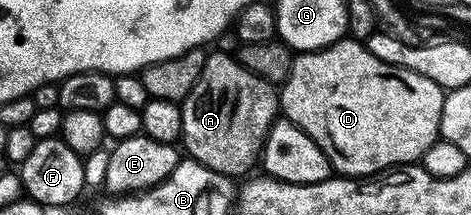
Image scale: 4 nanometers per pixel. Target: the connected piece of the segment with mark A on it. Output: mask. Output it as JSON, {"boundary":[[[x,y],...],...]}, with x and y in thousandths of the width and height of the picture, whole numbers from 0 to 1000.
{"boundary":[[[465,237],[439,251],[433,321],[425,321],[425,377],[408,395],[408,433],[389,460],[386,507],[386,637],[384,679],[395,679],[393,716],[414,758],[450,786],[463,814],[499,823],[520,819],[531,772],[550,753],[556,674],[565,660],[565,623],[573,609],[582,558],[594,535],[594,460],[584,409],[561,381],[552,358],[527,340],[505,298],[497,256],[478,256]]]}

